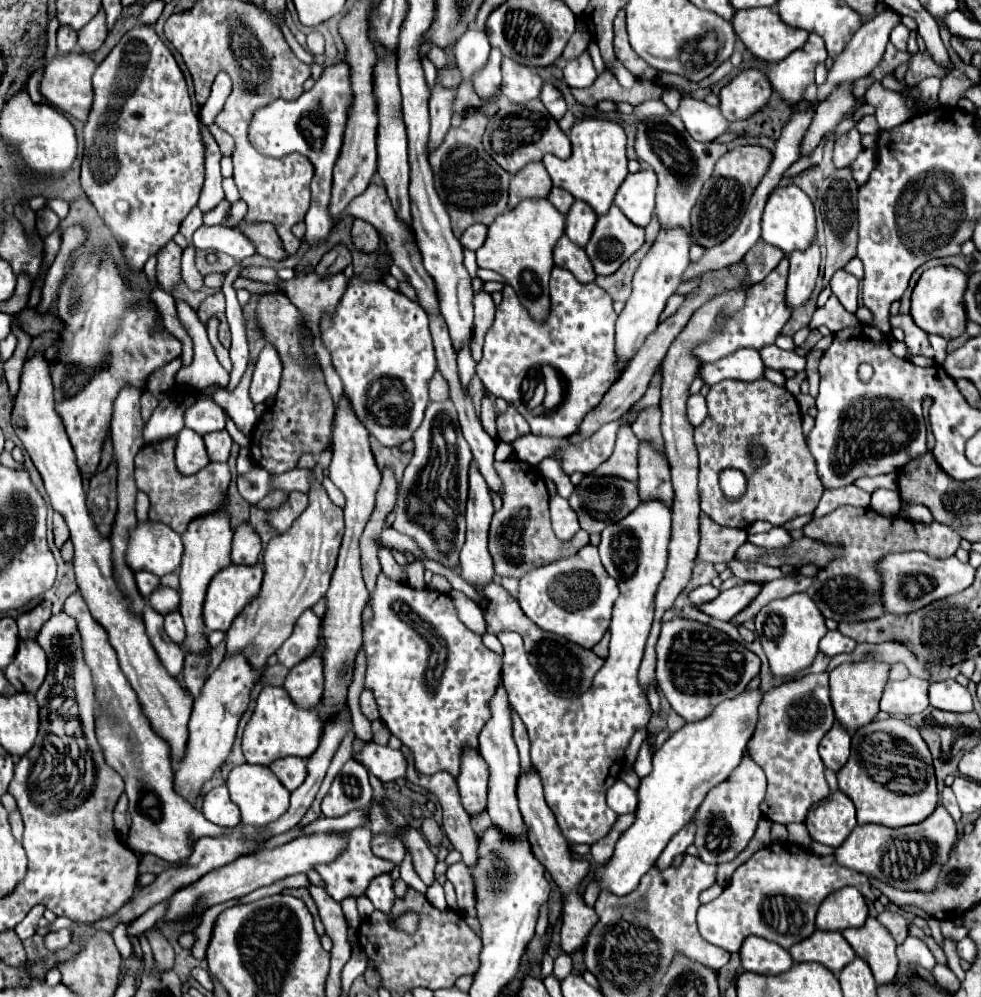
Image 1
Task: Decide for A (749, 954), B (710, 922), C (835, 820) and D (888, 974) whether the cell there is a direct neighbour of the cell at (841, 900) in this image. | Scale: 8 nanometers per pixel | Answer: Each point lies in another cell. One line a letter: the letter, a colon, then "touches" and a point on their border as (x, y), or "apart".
A: apart
B: touches (833, 892)
C: apart
D: touches (856, 927)

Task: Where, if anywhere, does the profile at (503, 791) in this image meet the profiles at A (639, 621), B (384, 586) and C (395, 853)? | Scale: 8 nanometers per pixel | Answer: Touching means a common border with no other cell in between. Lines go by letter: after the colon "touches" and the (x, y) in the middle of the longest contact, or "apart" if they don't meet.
A: touches (506, 693)
B: touches (489, 713)
C: apart

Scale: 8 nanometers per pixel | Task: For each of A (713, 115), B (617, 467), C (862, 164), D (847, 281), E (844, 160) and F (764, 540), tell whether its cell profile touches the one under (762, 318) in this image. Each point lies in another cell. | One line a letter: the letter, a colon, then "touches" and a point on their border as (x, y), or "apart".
A: apart
B: apart
C: apart
D: apart
E: apart
F: apart

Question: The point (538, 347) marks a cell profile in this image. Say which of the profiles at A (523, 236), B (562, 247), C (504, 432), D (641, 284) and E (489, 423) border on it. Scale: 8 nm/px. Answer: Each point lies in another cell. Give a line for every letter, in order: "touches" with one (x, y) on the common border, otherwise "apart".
A: touches (525, 307)
B: touches (573, 275)
C: touches (522, 416)
D: touches (614, 342)
E: touches (489, 393)

